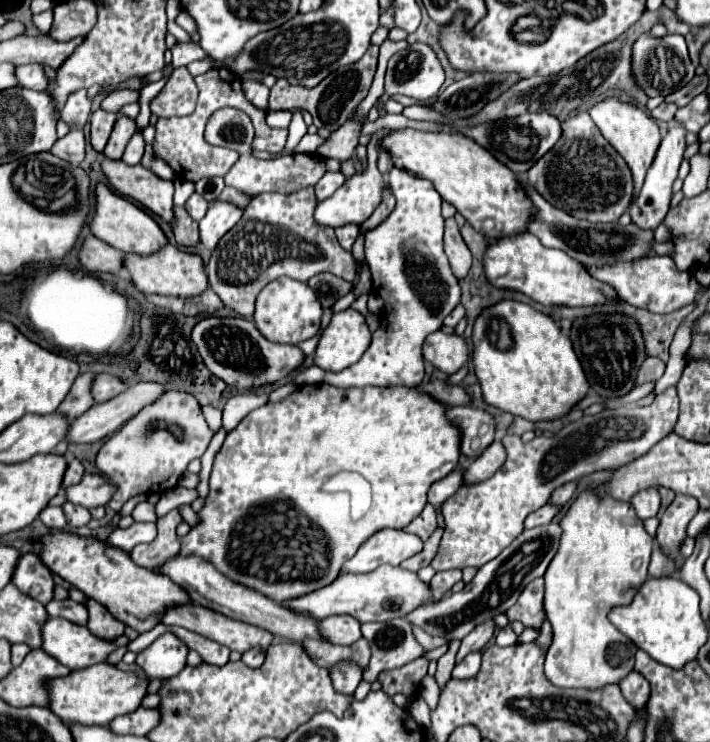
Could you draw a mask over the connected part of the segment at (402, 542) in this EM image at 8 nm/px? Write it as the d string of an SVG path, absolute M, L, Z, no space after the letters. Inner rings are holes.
M382 529L362 543L358 553L344 563L344 571L370 573L384 563L400 565L418 551L422 551L422 539L418 539L418 535L406 533L402 529Z

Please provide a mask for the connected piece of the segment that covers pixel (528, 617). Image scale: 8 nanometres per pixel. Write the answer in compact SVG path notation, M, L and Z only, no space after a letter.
M534 579L520 593L516 605L512 605L506 611L506 615L510 621L520 621L524 627L540 629L546 619L542 601L544 601L544 579Z

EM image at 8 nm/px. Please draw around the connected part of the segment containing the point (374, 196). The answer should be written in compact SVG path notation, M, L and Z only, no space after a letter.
M375 132L372 134L371 140L367 145L368 167L362 173L356 173L350 179L346 179L346 183L334 195L330 195L328 199L324 199L324 201L318 203L314 219L320 225L326 225L326 227L342 227L346 223L362 225L374 213L374 209L382 203L382 193L386 189L390 189L390 185L386 183L384 175L378 171L377 159L379 152L376 149L377 139L378 133Z

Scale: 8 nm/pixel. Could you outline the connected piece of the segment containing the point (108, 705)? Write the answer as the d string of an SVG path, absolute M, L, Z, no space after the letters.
M98 663L94 667L78 669L66 677L50 681L50 711L56 713L66 725L74 721L84 725L110 725L118 715L134 713L140 707L148 693L148 683L148 677L142 677L134 671L120 671L112 665Z

